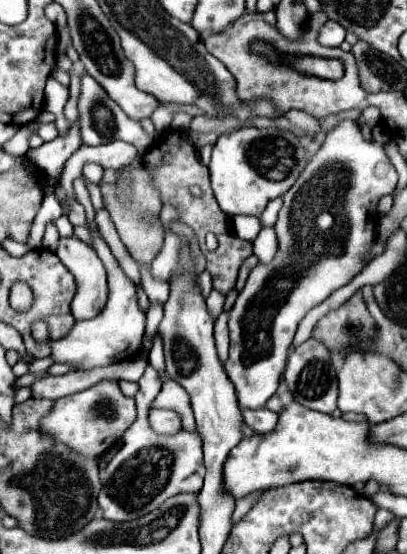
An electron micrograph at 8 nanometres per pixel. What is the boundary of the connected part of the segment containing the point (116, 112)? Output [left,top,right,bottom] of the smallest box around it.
[78,73,152,155]

